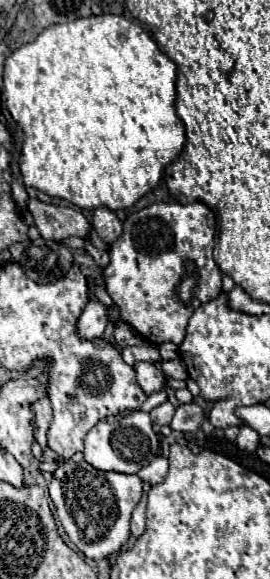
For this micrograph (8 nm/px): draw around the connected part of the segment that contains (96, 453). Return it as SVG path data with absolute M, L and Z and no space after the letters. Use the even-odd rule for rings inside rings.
M131 411L131 415L123 417L121 421L115 421L115 419L99 421L85 437L83 455L85 455L85 461L99 471L139 473L139 469L149 465L159 455L159 437L153 431L149 413Z

